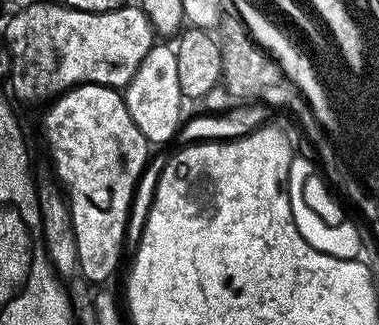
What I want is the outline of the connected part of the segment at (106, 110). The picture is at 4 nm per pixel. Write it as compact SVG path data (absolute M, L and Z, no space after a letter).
M76 85L54 97L46 109L41 133L49 144L56 180L69 202L75 243L79 243L80 276L90 283L105 281L121 261L133 192L149 161L149 140L135 127L124 96L109 85Z

